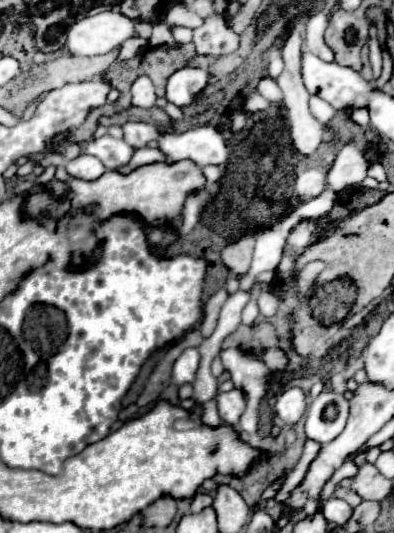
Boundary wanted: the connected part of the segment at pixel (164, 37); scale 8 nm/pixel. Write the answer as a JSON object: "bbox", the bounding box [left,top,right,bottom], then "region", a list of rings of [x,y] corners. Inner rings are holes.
{"bbox":[148,24,178,50],"region":[[[158,24],[154,28],[154,34],[148,40],[148,46],[150,48],[168,48],[170,50],[170,48],[176,48],[178,42],[174,40],[174,36],[170,32],[164,32],[164,26],[162,24]]]}

